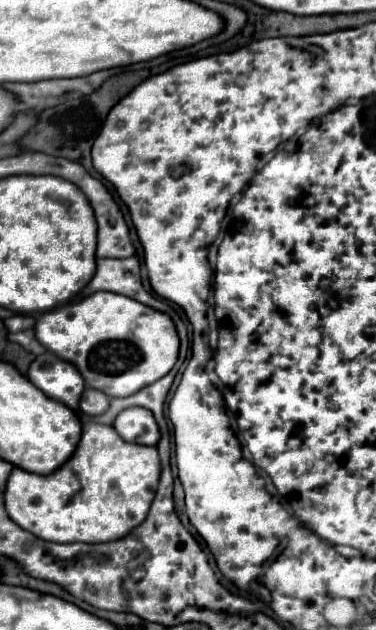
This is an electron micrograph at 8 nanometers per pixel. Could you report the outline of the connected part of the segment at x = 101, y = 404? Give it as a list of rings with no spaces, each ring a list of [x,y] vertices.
[[[86,388],[84,390],[84,398],[80,400],[80,410],[88,416],[100,416],[108,410],[110,406],[110,398],[106,394],[102,394],[100,390],[92,390]]]

